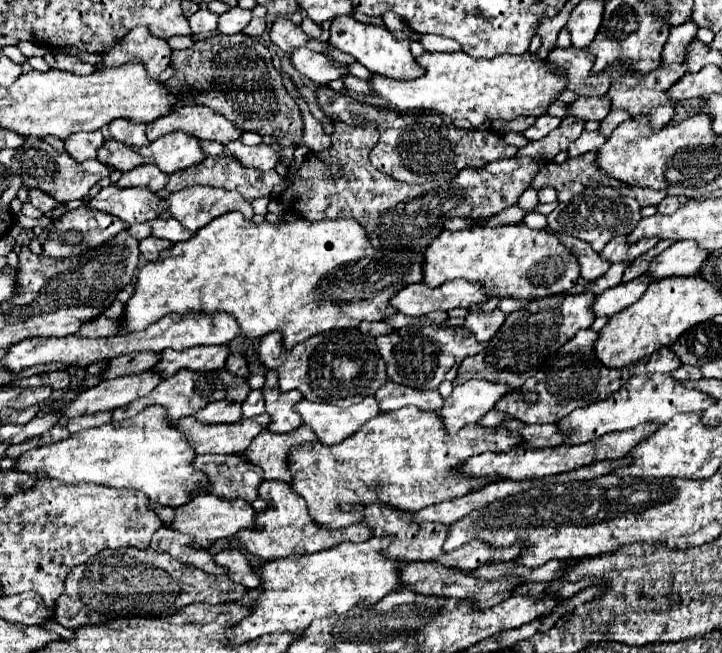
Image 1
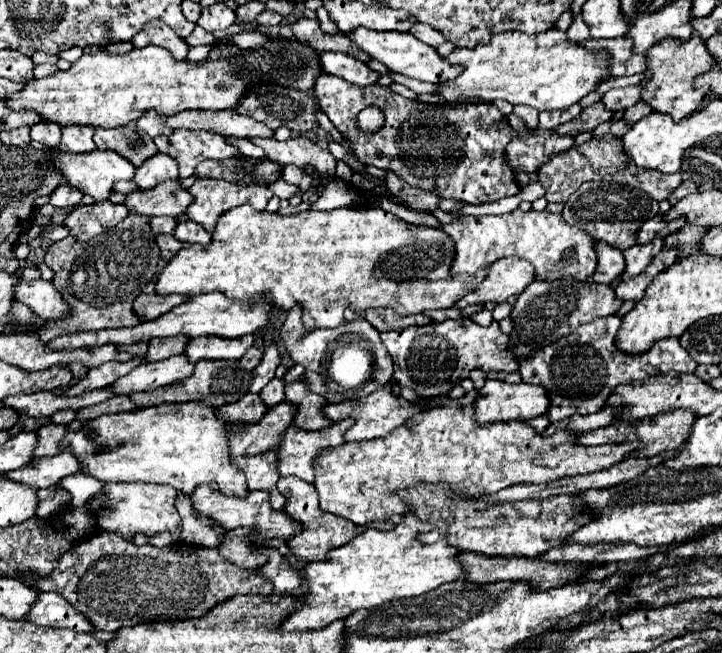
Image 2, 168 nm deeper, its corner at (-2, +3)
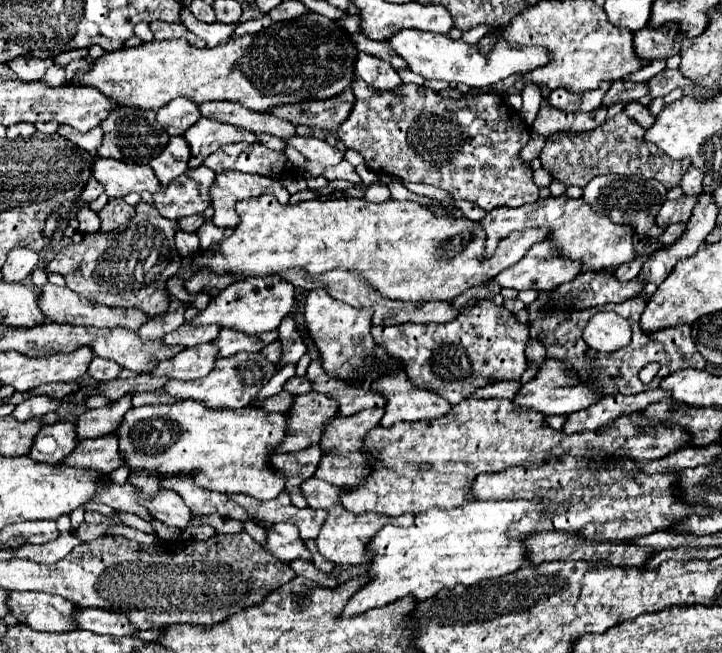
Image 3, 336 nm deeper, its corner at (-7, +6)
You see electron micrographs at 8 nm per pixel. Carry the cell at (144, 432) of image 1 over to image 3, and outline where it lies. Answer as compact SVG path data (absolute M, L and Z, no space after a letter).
M193 400L159 404L159 406L151 404L151 406L131 408L125 414L119 428L115 430L115 436L119 438L119 454L123 454L123 462L125 466L131 468L131 472L139 472L139 470L157 472L161 480L171 478L175 474L191 474L199 488L215 490L223 494L241 492L257 500L271 500L279 492L283 492L285 486L283 476L269 466L269 456L273 454L273 448L285 436L285 414L267 414L251 406L239 410L209 408Z

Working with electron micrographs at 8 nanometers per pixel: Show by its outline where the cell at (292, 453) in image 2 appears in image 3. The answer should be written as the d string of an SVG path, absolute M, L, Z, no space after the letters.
M369 408L369 410L363 410L353 416L335 416L331 422L327 422L327 430L323 430L323 438L319 440L323 458L315 470L315 478L331 482L341 488L345 488L345 486L349 488L349 486L363 482L363 476L369 470L363 468L367 464L365 464L365 458L361 452L361 442L363 442L365 434L379 424L381 418L383 418L383 408Z

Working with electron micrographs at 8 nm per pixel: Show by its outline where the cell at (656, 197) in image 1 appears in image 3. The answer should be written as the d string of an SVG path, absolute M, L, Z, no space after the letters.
M625 112L603 122L599 128L591 130L589 134L555 134L547 138L547 144L539 156L543 168L551 174L553 180L563 182L565 186L579 186L585 188L593 176L599 174L625 174L625 176L641 176L641 178L655 178L667 190L679 186L683 174L687 172L691 160L671 160L663 150L643 142L645 130L633 122Z

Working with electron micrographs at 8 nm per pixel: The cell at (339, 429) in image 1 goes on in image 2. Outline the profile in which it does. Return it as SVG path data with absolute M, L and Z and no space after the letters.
M390 385L386 387L380 387L376 389L374 393L370 393L368 397L364 397L362 401L350 405L350 401L344 401L344 403L336 403L336 405L326 405L324 407L324 415L332 421L340 421L340 419L354 419L354 425L352 429L348 429L348 433L344 435L346 441L364 441L364 439L374 439L374 437L384 437L386 433L390 433L392 429L396 429L398 425L404 425L408 419L412 419L414 415L422 413L424 407L418 407L418 405L412 405L408 403L406 399L398 397Z

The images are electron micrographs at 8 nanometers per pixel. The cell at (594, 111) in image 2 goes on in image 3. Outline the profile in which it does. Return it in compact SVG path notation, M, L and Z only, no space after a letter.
M617 80L617 82L611 84L609 92L605 94L605 98L601 102L601 108L609 108L617 102L633 102L633 100L639 100L643 96L647 96L647 86L643 82L633 84L633 82Z

